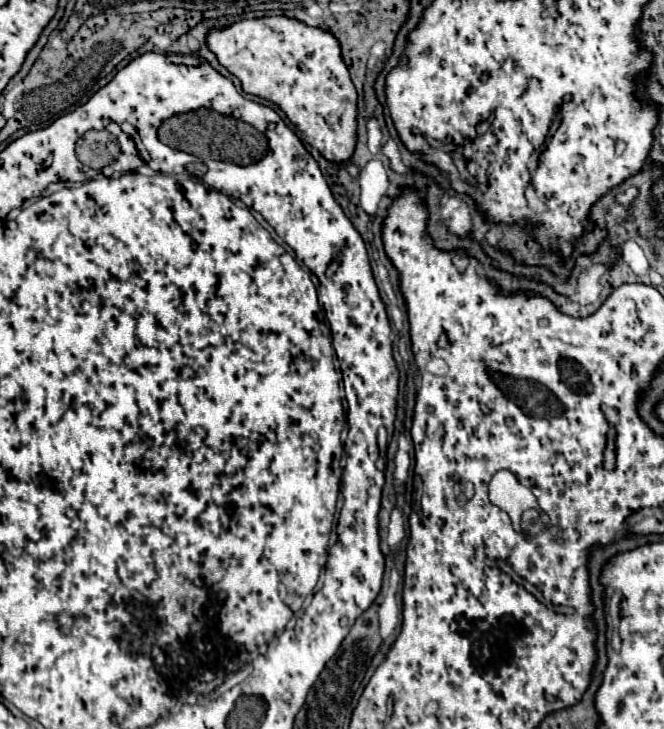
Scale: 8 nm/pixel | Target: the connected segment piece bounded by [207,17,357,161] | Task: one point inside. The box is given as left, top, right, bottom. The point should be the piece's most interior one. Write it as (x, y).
(299, 68)

